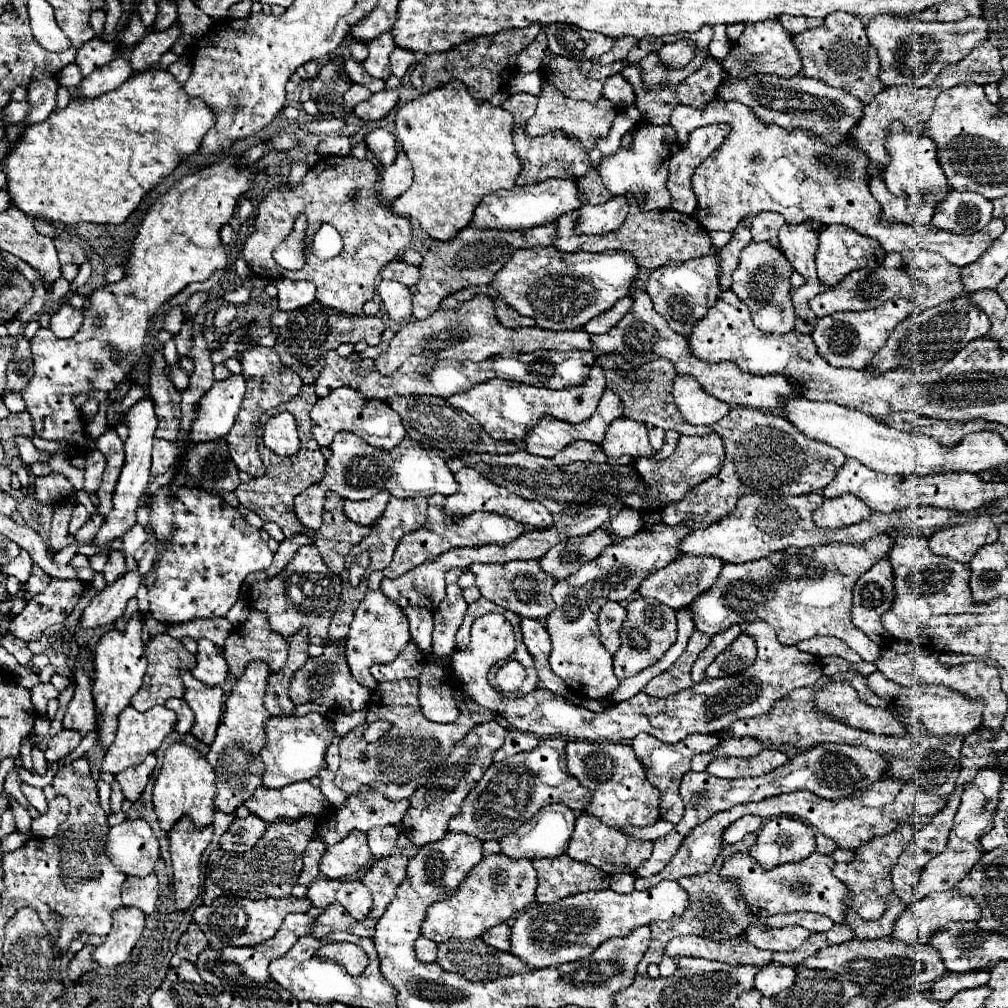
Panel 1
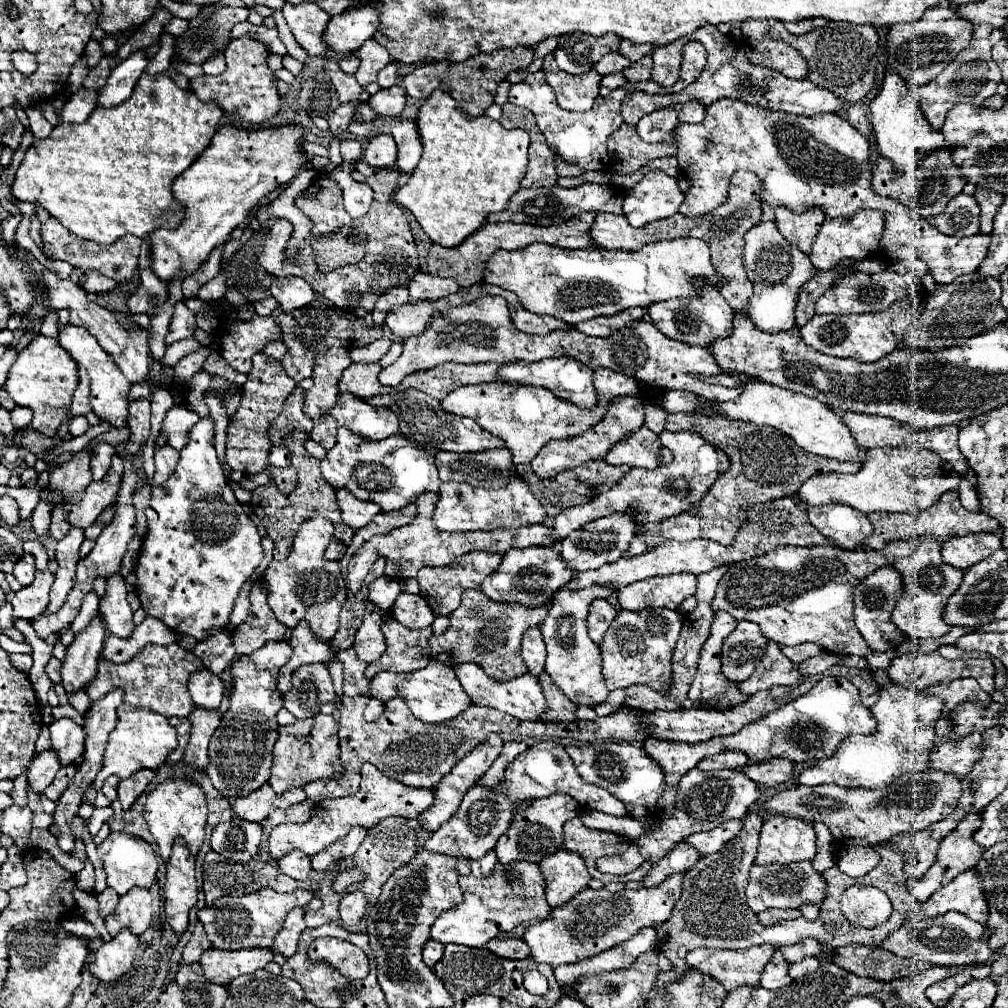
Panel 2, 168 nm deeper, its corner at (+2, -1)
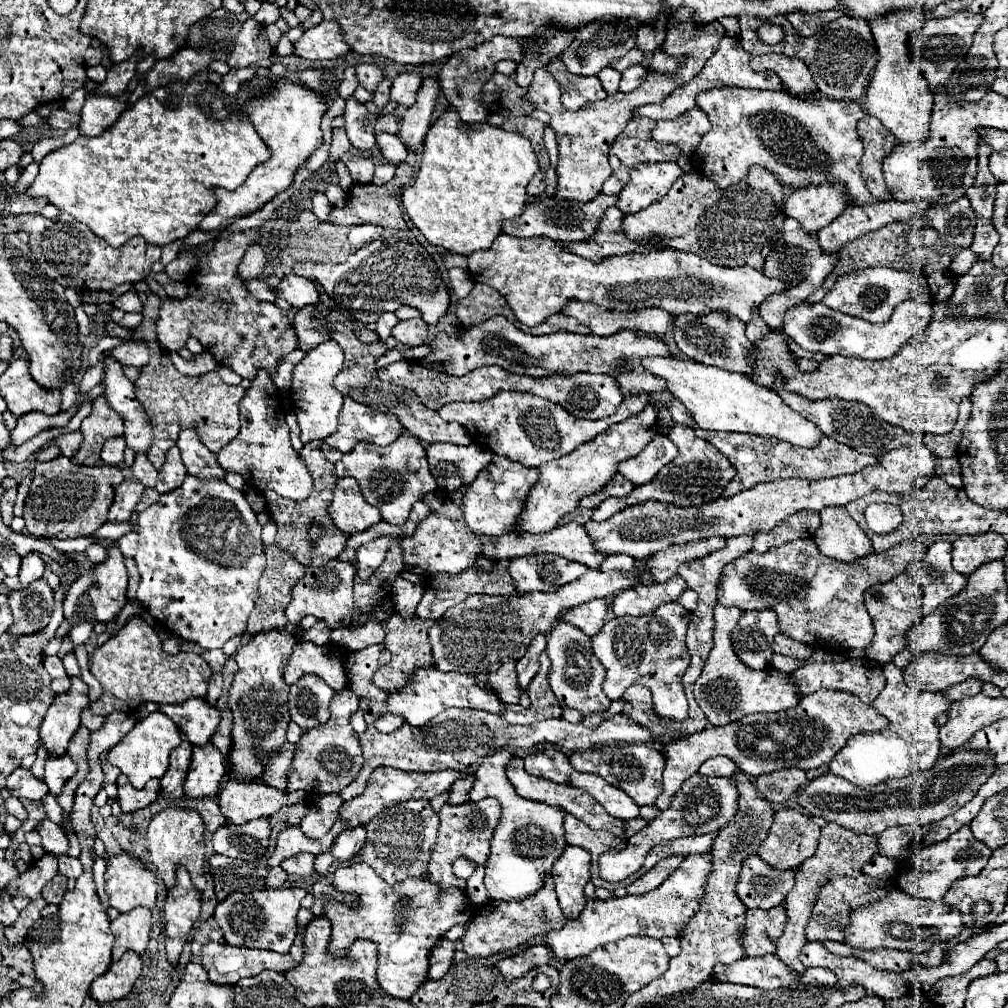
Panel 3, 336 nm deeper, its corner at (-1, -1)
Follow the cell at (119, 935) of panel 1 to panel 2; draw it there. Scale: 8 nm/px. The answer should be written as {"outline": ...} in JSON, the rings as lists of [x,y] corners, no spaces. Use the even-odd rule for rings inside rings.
{"outline":[[[121,931],[121,935],[117,935],[117,939],[103,943],[95,951],[93,961],[89,963],[91,975],[103,983],[121,979],[133,967],[133,957],[135,957],[137,945],[139,945],[137,935],[133,935],[131,931]]]}

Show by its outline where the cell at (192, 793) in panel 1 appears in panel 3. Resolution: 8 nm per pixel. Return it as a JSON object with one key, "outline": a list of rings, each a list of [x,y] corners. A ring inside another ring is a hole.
{"outline":[[[170,805],[166,809],[162,809],[160,813],[156,813],[148,825],[146,831],[146,839],[148,839],[148,849],[152,855],[152,863],[158,867],[166,887],[174,887],[174,873],[178,865],[184,865],[194,881],[194,885],[202,891],[206,885],[204,869],[204,819],[198,811],[192,809],[182,809],[176,805]]]}

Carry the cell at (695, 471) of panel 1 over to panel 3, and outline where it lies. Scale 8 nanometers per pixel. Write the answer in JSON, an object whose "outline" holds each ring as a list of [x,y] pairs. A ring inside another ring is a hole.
{"outline":[[[674,425],[668,433],[668,439],[678,447],[678,457],[668,463],[652,481],[648,481],[648,485],[640,485],[634,487],[630,495],[626,497],[608,497],[600,503],[600,507],[596,507],[590,515],[592,521],[606,521],[608,517],[612,517],[614,513],[622,511],[628,505],[636,505],[648,499],[658,499],[658,501],[666,501],[678,507],[688,507],[688,505],[700,505],[700,503],[708,503],[712,499],[722,497],[722,491],[726,487],[726,483],[736,475],[732,463],[720,453],[716,451],[716,447],[712,447],[712,443],[696,437],[692,427],[686,425]]]}

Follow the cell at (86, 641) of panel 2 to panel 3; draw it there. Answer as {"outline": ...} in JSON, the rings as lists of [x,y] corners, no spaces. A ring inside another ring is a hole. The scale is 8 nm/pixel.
{"outline":[[[70,677],[70,689],[58,693],[46,713],[40,737],[48,751],[64,755],[70,737],[80,727],[80,713],[88,707],[88,685],[80,677]]]}

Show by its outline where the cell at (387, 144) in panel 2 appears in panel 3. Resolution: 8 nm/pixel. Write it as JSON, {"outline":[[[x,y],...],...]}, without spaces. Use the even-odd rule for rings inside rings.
{"outline":[[[380,133],[380,135],[376,135],[376,143],[378,143],[378,149],[380,149],[382,157],[386,159],[386,163],[400,165],[400,163],[404,163],[404,161],[406,161],[408,151],[406,151],[404,143],[402,143],[396,135]]]}

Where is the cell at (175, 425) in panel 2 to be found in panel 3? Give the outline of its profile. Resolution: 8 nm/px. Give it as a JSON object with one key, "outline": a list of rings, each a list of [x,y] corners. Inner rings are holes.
{"outline":[[[184,429],[178,437],[178,447],[182,453],[182,461],[188,469],[188,473],[198,477],[220,477],[224,479],[226,471],[220,467],[216,453],[212,453],[198,437],[196,429]]]}

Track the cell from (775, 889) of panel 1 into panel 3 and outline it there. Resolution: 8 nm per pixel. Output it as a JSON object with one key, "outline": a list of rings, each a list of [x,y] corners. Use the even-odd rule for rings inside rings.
{"outline":[[[752,855],[742,863],[736,893],[748,909],[772,909],[782,905],[784,895],[794,887],[796,879],[792,875],[796,875],[796,869],[780,871]]]}

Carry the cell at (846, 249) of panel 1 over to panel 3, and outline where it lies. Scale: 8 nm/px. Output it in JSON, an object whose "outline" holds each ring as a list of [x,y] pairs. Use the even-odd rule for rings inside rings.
{"outline":[[[882,201],[882,203],[874,203],[874,205],[866,205],[866,207],[858,207],[858,205],[848,205],[830,225],[822,227],[816,237],[818,237],[818,243],[820,243],[820,249],[826,251],[826,253],[838,253],[846,243],[854,241],[854,239],[860,239],[892,221],[904,221],[904,219],[912,219],[912,217],[918,217],[922,215],[930,205],[926,201],[906,201],[906,203],[900,203],[900,201]]]}

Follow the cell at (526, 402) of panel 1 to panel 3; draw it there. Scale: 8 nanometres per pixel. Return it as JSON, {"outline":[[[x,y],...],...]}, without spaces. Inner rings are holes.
{"outline":[[[502,391],[500,395],[494,395],[492,399],[484,399],[480,403],[448,403],[438,413],[446,421],[456,421],[468,429],[472,435],[472,441],[492,449],[496,455],[504,455],[512,461],[522,463],[524,467],[540,467],[546,461],[554,461],[588,439],[594,439],[598,433],[606,431],[610,425],[620,423],[628,419],[630,415],[636,415],[642,411],[642,407],[650,401],[648,395],[642,391],[636,395],[624,397],[618,411],[606,419],[590,421],[590,419],[578,419],[572,417],[572,413],[564,411],[558,403],[550,403],[546,399],[540,399],[538,395],[528,395],[520,391]]]}

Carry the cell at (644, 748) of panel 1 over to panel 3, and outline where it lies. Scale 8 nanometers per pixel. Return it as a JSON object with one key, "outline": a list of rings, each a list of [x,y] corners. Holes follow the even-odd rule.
{"outline":[[[816,691],[812,695],[804,695],[794,709],[780,713],[758,713],[742,717],[736,723],[706,729],[698,733],[698,737],[680,739],[666,743],[662,753],[666,757],[664,769],[664,791],[656,799],[656,807],[664,809],[672,801],[672,795],[680,789],[680,785],[698,771],[698,767],[710,757],[730,757],[740,763],[740,769],[746,775],[762,775],[786,767],[798,769],[814,769],[832,761],[836,751],[840,751],[850,735],[880,731],[888,721],[882,717],[872,705],[862,703],[856,695],[848,691]]]}

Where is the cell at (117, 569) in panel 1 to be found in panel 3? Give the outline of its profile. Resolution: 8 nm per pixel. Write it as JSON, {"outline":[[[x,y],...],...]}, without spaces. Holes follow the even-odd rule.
{"outline":[[[132,615],[102,647],[98,647],[90,661],[90,671],[104,691],[98,703],[90,703],[90,711],[96,715],[108,715],[116,709],[132,713],[140,703],[148,701],[168,705],[184,703],[190,697],[204,697],[210,681],[210,667],[200,655],[184,651],[178,655],[166,653],[156,631],[136,615]]]}

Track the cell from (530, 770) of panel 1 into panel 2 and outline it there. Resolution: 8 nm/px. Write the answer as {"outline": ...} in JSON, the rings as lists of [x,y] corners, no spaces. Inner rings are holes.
{"outline":[[[539,741],[537,745],[517,755],[517,759],[509,765],[505,773],[505,781],[499,787],[485,789],[485,787],[473,785],[465,793],[465,799],[461,801],[461,807],[453,815],[453,819],[449,819],[449,823],[443,823],[437,831],[433,831],[427,837],[425,849],[433,853],[441,853],[441,855],[467,857],[467,859],[479,861],[485,853],[489,853],[495,847],[497,839],[509,829],[515,807],[525,803],[525,799],[539,799],[539,797],[547,797],[553,793],[571,795],[585,811],[601,811],[601,813],[615,815],[615,817],[627,815],[625,805],[615,795],[611,795],[603,787],[585,783],[579,777],[563,745],[559,745],[557,741]]]}

